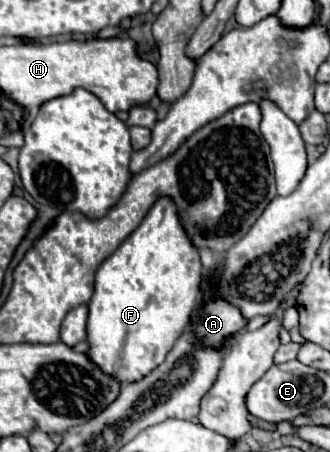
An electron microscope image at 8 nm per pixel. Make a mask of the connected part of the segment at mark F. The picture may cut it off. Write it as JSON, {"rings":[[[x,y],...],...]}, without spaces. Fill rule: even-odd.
{"rings":[[[159,197],[141,225],[97,269],[95,293],[89,301],[87,319],[87,339],[91,345],[89,357],[101,365],[105,373],[113,373],[113,377],[121,377],[121,381],[139,381],[145,377],[145,373],[161,365],[169,349],[185,331],[189,313],[193,311],[199,295],[201,277],[203,265],[199,259],[199,249],[189,239],[175,201],[171,197]]]}

